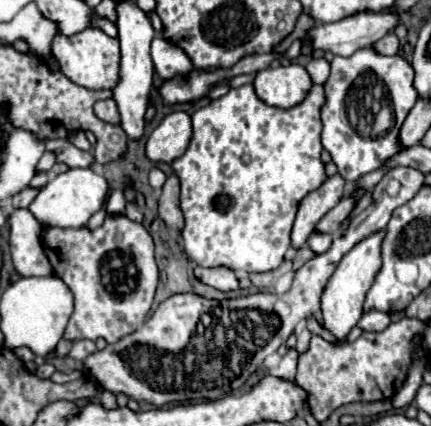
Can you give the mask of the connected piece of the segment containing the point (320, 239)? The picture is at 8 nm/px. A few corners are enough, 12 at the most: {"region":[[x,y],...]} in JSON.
{"region":[[310,233],[306,245],[314,253],[328,251],[332,235]]}

